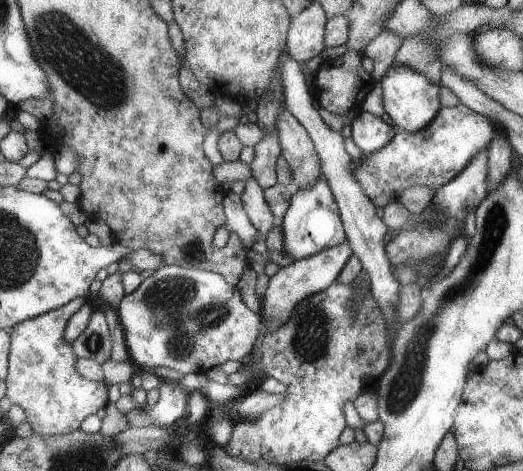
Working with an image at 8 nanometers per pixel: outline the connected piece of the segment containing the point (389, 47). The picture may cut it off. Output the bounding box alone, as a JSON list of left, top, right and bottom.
[364,30,404,82]

